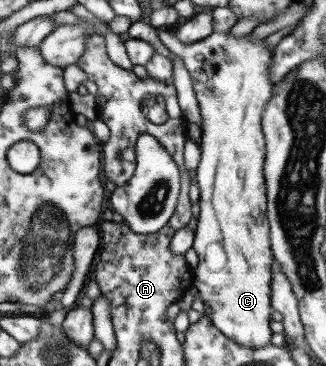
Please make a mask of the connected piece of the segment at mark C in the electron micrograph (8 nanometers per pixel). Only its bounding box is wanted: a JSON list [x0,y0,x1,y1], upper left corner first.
[154,28,274,350]

